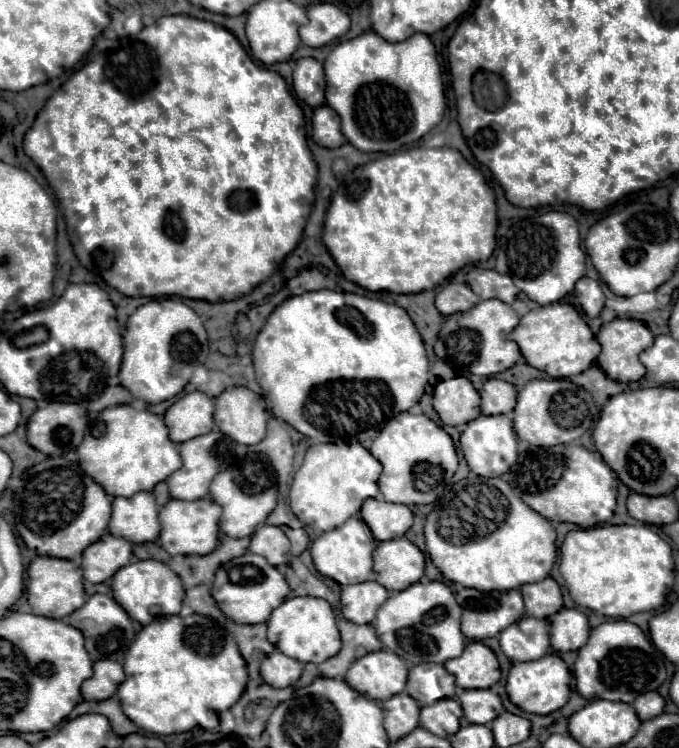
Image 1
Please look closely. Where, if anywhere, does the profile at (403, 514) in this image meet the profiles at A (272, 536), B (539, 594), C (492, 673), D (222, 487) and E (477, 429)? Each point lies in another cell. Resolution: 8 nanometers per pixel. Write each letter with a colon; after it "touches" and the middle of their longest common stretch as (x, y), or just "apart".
A: apart
B: apart
C: apart
D: apart
E: apart

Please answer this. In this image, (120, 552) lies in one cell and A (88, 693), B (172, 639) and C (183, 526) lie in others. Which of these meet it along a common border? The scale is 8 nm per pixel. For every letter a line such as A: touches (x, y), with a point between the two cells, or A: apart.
A: apart
B: apart
C: apart

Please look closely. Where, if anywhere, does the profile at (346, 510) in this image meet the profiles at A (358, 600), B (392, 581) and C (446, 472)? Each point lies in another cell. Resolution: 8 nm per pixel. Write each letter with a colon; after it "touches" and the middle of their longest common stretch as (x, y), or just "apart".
A: apart
B: apart
C: touches (381, 470)

